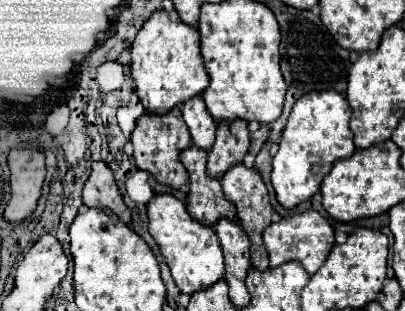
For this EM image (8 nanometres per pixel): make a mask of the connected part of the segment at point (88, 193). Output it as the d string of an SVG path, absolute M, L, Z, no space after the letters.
M104 161L92 165L90 179L84 183L82 201L86 207L106 207L114 211L120 221L130 223L130 209L124 205L122 195L114 183L114 173Z

